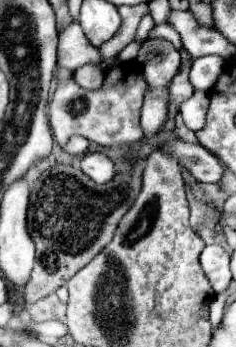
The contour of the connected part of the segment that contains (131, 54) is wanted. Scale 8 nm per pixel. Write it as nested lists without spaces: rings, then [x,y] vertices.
[[[131,42],[129,46],[125,46],[125,48],[121,50],[121,54],[119,54],[119,60],[121,60],[121,62],[135,60],[135,58],[137,58],[137,52],[139,52],[139,48],[141,48],[141,44],[143,44],[143,42]]]

